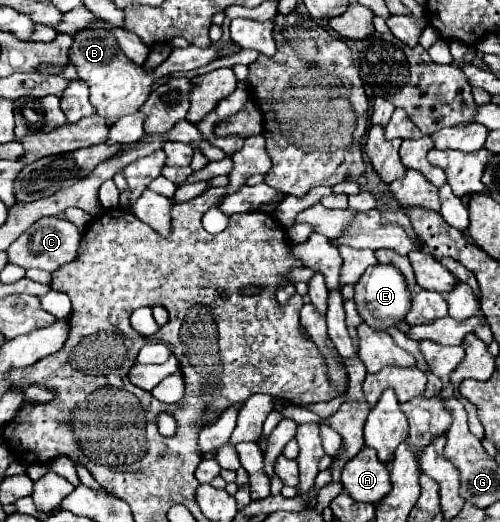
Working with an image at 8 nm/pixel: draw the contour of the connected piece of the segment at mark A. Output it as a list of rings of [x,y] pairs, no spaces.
[[[362,447],[360,455],[344,467],[340,481],[354,501],[378,503],[390,491],[390,473],[384,463],[378,461],[376,451]]]

